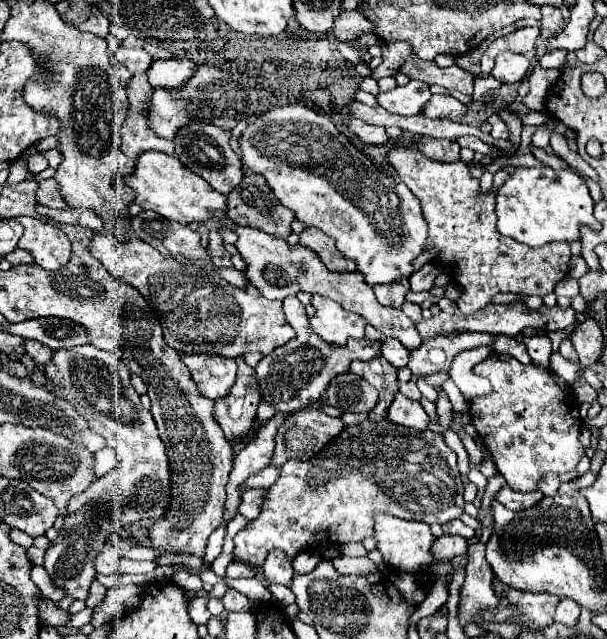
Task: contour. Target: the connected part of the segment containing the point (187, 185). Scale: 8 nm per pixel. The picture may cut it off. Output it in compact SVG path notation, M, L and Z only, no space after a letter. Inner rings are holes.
M140 153L134 165L134 173L130 177L124 177L124 185L128 185L136 193L136 205L156 211L158 215L182 225L188 225L192 221L214 221L212 211L226 211L226 197L222 193L216 193L202 177L196 177L196 173L184 169L178 157L166 153Z

